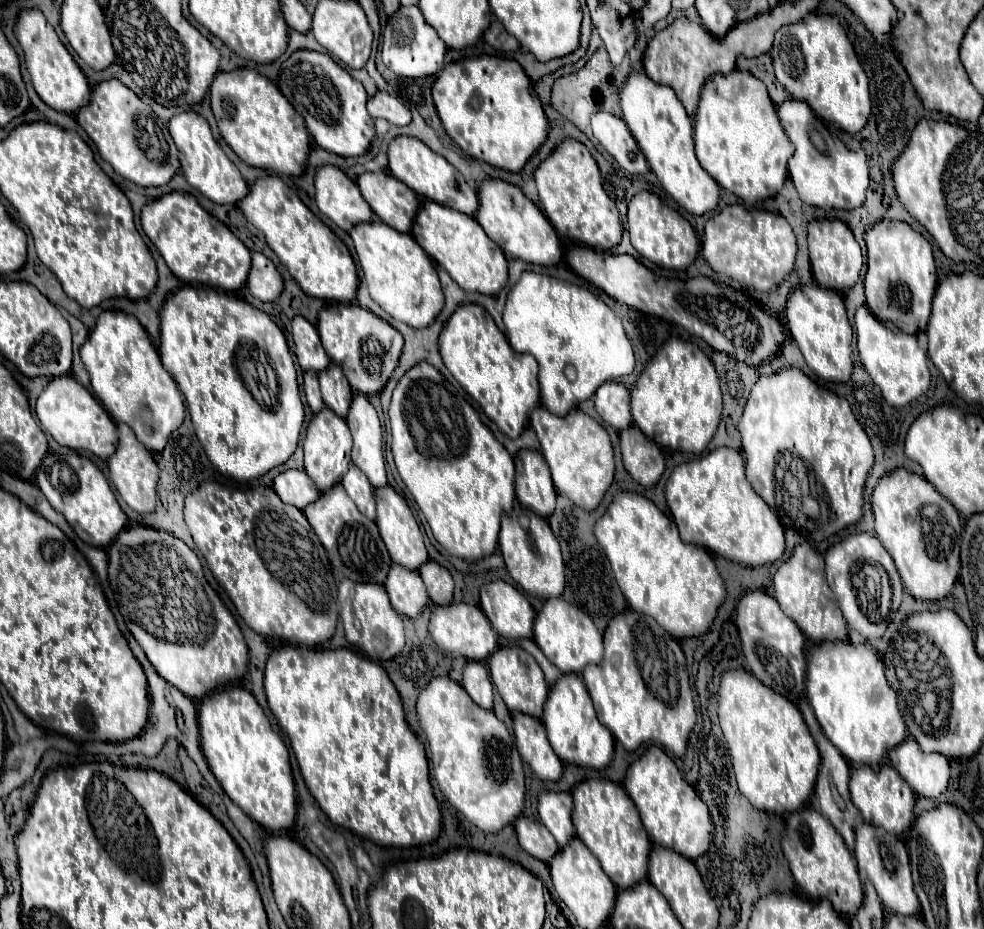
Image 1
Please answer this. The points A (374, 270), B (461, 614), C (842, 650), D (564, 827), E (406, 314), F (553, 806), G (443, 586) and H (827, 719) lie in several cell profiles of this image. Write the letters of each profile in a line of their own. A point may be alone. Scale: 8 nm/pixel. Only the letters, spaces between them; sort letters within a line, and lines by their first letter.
A E
B
C H
D F
G

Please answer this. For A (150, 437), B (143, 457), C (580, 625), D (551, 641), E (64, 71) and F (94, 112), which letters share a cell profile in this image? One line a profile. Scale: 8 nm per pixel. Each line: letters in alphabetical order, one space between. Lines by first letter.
A
B
C D
E
F

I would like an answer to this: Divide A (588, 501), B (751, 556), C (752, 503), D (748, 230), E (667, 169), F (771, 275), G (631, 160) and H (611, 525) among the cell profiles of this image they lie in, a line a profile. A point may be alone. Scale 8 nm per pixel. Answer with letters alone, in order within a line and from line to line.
A
B C
D F
E
G
H

